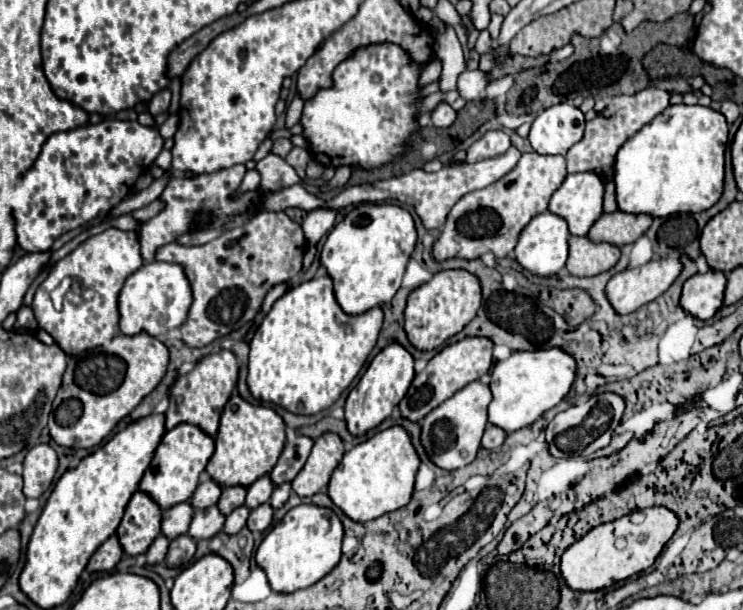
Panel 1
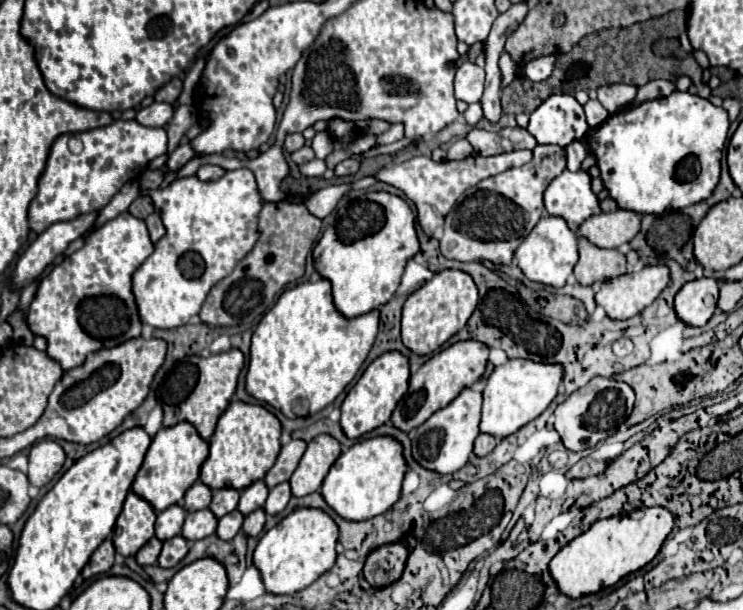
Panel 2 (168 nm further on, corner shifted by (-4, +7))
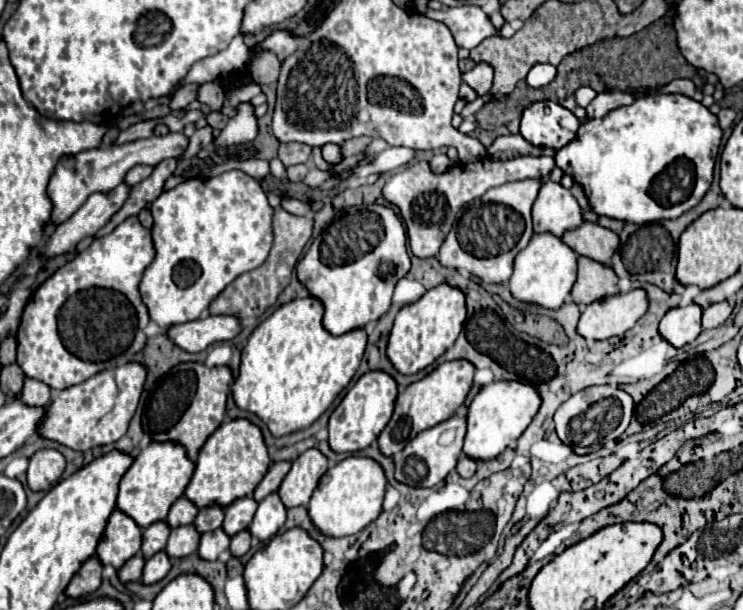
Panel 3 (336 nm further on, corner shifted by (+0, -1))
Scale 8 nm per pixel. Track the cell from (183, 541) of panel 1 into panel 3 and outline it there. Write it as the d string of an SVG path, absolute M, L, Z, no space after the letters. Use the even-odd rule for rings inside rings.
M162 550L158 554L154 554L148 562L146 562L146 568L144 568L144 574L142 574L142 582L146 584L154 584L158 580L162 580L172 568L172 562L168 558L168 554Z

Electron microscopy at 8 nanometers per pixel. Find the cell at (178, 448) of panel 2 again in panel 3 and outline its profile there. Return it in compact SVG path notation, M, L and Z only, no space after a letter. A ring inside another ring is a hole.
M150 442L132 462L124 478L120 480L118 508L128 514L140 528L146 528L158 520L166 520L170 506L184 494L194 474L194 462L188 458L186 448L178 442Z

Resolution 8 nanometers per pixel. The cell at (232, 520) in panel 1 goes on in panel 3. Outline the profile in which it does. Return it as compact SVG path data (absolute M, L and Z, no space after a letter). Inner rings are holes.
M218 528L218 530L212 530L210 534L202 534L198 556L206 560L216 560L228 546L230 546L230 536L222 528Z

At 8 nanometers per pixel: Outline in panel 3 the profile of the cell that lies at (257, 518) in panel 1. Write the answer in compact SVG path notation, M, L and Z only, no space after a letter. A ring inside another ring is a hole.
M248 530L238 532L236 536L232 536L232 544L230 550L234 556L244 556L250 550L250 542L252 542L252 534Z

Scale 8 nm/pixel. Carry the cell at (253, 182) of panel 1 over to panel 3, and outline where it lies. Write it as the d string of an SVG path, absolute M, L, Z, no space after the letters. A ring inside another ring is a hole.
M242 170L222 172L212 178L190 178L172 190L164 190L152 204L154 216L152 240L156 256L144 270L140 280L140 296L154 320L162 330L198 320L210 302L242 272L258 268L272 246L272 206L262 186Z

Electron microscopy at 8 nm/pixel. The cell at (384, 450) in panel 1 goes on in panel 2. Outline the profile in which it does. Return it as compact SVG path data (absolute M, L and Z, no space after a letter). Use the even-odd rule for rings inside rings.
M378 436L362 440L346 450L330 468L322 482L322 496L326 504L346 520L368 520L384 514L396 504L402 490L402 480L406 472L406 462L402 456L402 446L390 436Z

